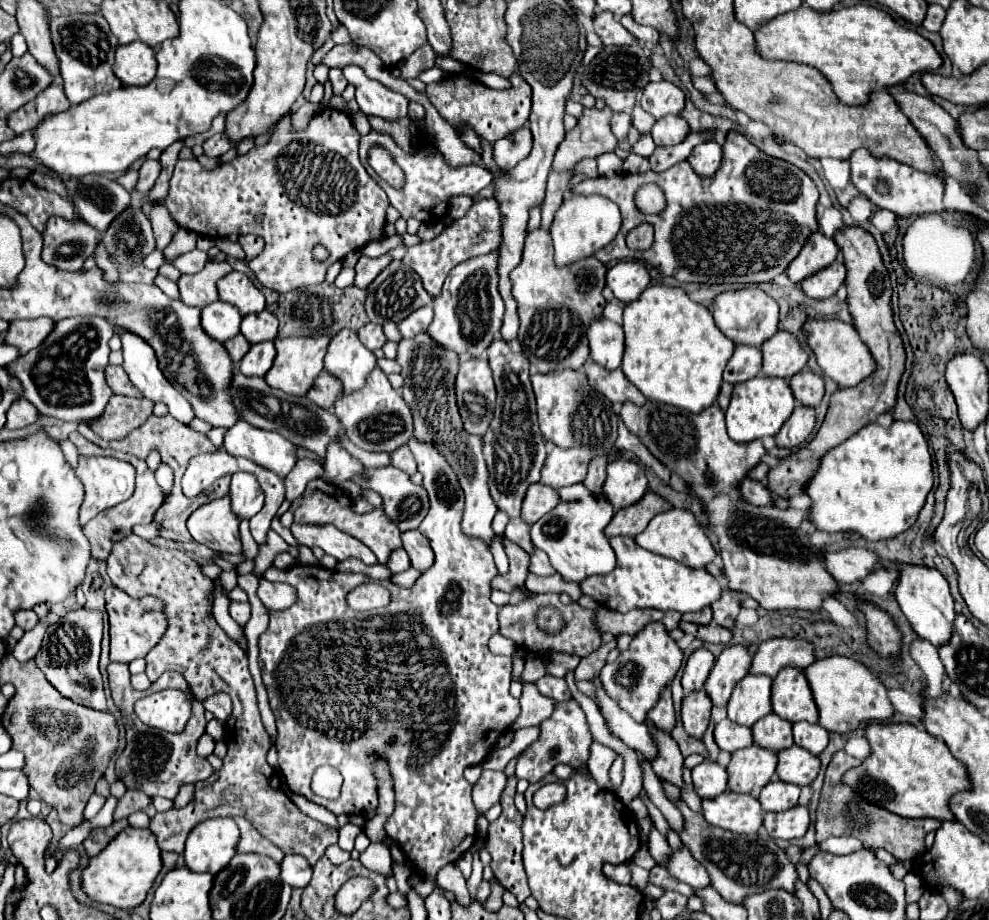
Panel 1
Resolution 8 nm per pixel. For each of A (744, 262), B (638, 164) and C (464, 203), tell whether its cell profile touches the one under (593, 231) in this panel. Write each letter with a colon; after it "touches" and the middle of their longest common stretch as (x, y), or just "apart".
A: touches (614, 203)
B: apart
C: apart

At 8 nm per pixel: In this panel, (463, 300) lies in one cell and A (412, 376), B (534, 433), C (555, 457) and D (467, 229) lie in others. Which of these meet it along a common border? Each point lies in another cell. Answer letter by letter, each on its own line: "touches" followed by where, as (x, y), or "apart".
A: touches (443, 346)
B: touches (488, 348)
C: apart
D: touches (461, 263)

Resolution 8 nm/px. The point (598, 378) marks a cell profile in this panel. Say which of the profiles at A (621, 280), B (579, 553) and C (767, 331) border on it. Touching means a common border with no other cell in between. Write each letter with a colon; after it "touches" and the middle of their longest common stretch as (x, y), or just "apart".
A: apart
B: apart
C: apart

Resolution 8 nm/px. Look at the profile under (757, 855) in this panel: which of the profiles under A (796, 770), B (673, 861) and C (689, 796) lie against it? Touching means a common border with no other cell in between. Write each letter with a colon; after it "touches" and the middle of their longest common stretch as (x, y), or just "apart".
A: apart
B: touches (698, 862)
C: touches (690, 809)

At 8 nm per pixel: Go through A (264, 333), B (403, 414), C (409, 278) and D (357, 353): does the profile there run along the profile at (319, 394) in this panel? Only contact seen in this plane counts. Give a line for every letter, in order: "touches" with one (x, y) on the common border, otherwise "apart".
A: apart
B: touches (336, 400)
C: apart
D: touches (336, 379)

